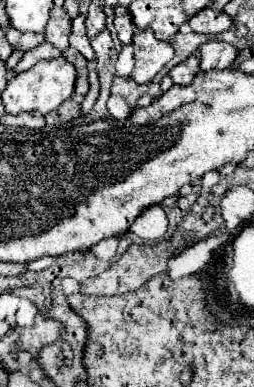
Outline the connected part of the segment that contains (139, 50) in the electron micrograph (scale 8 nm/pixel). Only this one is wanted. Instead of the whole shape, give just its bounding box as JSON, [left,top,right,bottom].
[131,29,173,83]

